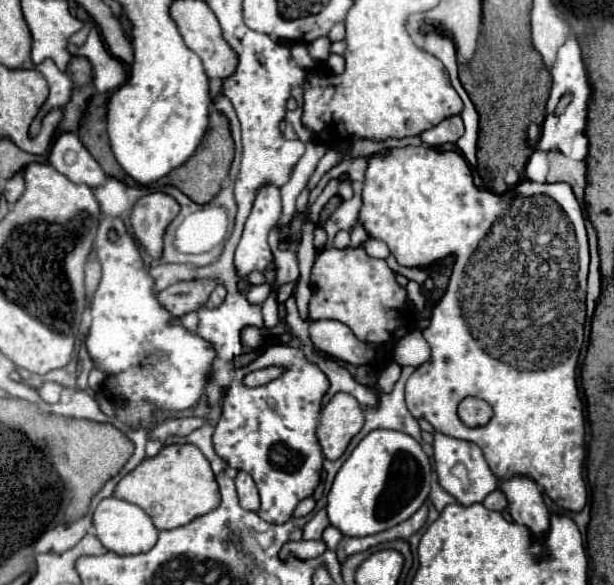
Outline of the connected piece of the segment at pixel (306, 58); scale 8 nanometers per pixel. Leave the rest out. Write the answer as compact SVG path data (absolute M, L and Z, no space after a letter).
M293 45L291 47L291 57L305 71L311 71L315 67L315 59L311 59L311 55L305 49L305 45Z

